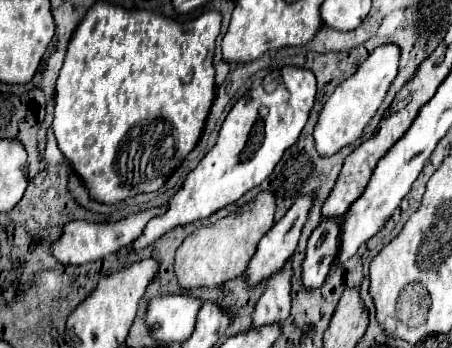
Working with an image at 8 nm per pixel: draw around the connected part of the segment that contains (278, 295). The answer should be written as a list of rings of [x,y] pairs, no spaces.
[[[286,262],[280,274],[274,274],[268,280],[266,292],[260,296],[252,312],[252,328],[258,330],[268,324],[284,324],[284,320],[290,316],[290,278],[292,268],[290,262]]]

